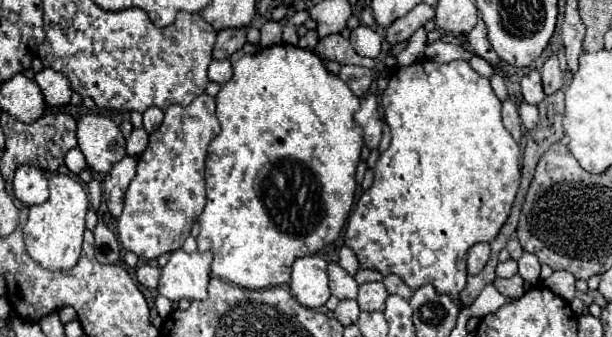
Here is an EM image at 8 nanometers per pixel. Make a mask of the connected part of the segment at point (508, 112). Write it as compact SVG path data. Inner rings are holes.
M512 99L502 101L502 119L504 119L504 127L510 131L510 135L516 141L520 141L520 137L522 137L522 123L520 123L518 107L514 105Z

